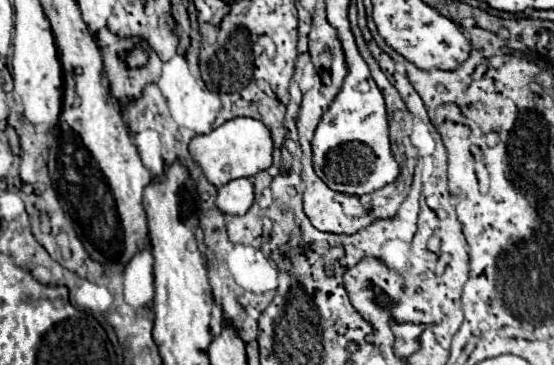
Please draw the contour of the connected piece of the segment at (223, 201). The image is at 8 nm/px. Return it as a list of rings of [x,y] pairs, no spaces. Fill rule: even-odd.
[[[238,178],[218,188],[216,206],[224,214],[246,214],[254,202],[254,186],[250,178]]]

